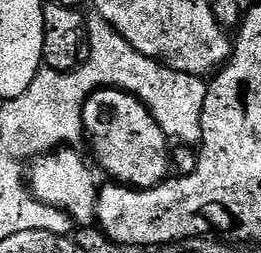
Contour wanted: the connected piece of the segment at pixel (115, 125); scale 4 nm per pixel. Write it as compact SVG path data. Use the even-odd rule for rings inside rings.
M98 89L88 97L81 110L81 133L91 144L95 161L112 182L132 189L151 189L168 176L169 138L152 120L146 107L122 90Z

